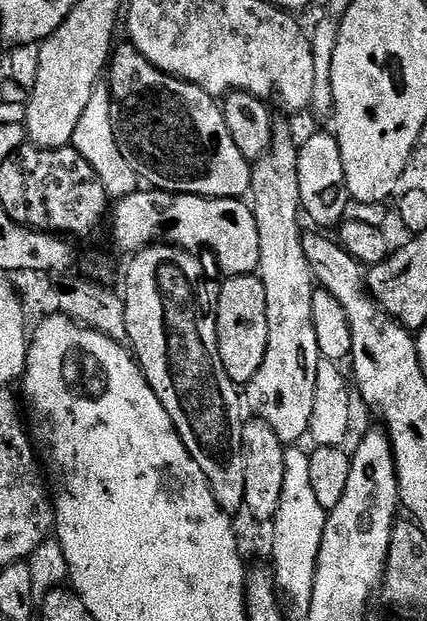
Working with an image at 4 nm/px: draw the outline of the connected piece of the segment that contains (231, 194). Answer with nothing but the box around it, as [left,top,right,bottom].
[108,45,252,199]

